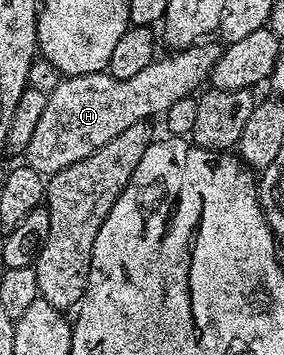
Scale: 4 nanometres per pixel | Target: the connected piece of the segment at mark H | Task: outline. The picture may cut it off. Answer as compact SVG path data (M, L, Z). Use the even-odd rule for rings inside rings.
M201 39L187 49L168 55L172 57L161 56L159 59L154 59L150 67L142 67L142 71L138 71L138 75L130 75L130 79L118 79L107 71L60 79L60 82L50 89L46 111L42 111L38 127L34 127L34 135L26 150L26 163L45 175L60 172L70 164L84 159L96 149L102 148L104 144L110 143L116 136L127 134L131 125L136 125L147 117L156 117L159 113L160 116L167 114L168 108L178 103L178 99L193 96L211 78L212 68L214 63L218 63L222 48L219 40L216 40L217 42L212 40L216 39Z

